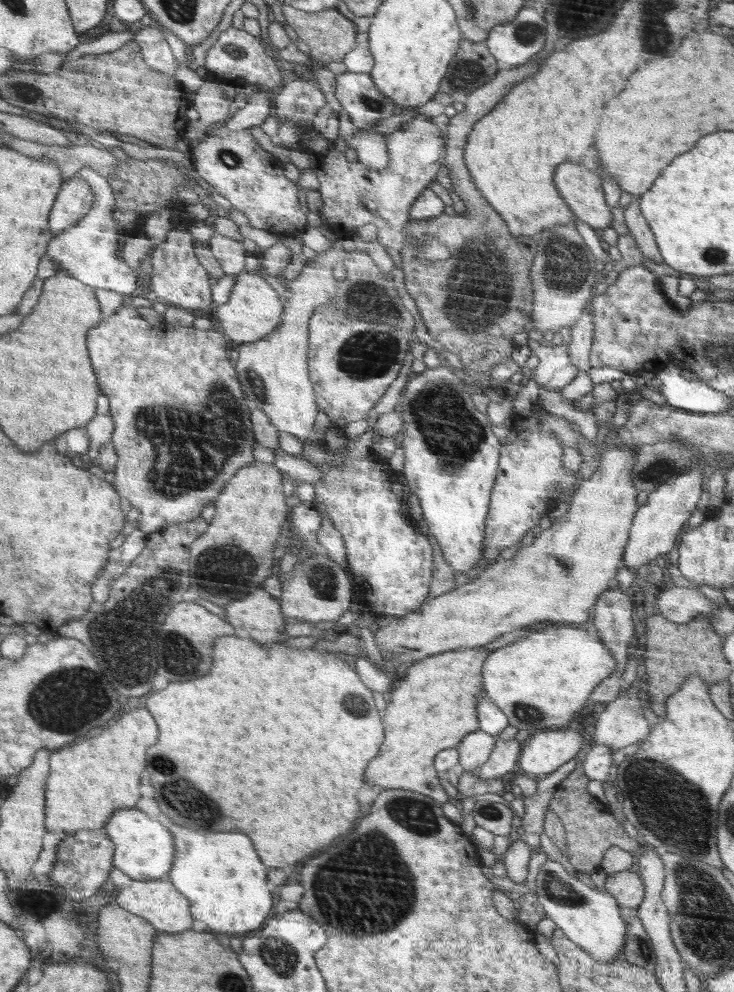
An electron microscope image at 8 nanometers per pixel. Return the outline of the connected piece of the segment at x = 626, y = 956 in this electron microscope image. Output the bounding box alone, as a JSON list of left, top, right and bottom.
[622,915,658,975]

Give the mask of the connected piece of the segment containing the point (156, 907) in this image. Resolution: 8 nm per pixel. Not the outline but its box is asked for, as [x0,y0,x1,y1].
[116,877,196,933]

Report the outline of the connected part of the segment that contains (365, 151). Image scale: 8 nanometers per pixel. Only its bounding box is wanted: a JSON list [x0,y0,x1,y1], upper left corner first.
[333,110,390,170]

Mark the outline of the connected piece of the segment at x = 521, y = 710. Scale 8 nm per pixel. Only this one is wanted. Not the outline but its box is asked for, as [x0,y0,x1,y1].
[483,626,617,735]

